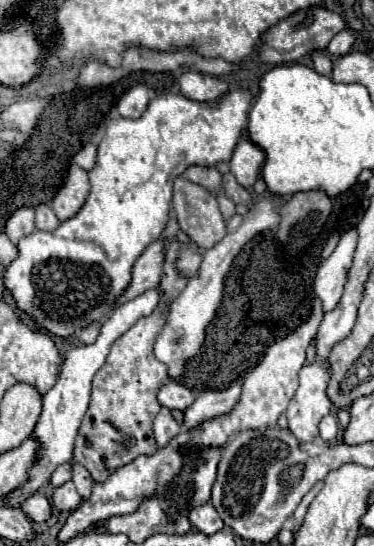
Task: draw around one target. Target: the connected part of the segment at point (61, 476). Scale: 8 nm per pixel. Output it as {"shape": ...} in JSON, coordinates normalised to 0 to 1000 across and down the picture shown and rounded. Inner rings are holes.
{"shape":[[[168,848],[168,852],[158,852],[152,855],[152,863],[136,870],[136,877],[131,877],[131,885],[142,888],[142,892],[163,892],[174,881],[184,881],[190,877],[190,852],[184,848]]]}

